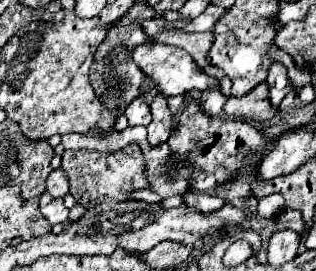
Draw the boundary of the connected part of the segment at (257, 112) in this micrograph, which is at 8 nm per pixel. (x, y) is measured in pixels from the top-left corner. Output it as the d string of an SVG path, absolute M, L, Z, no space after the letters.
M262 83L244 97L228 97L224 105L224 113L232 119L242 119L248 123L252 121L264 123L276 115L276 109L270 105L268 85Z

